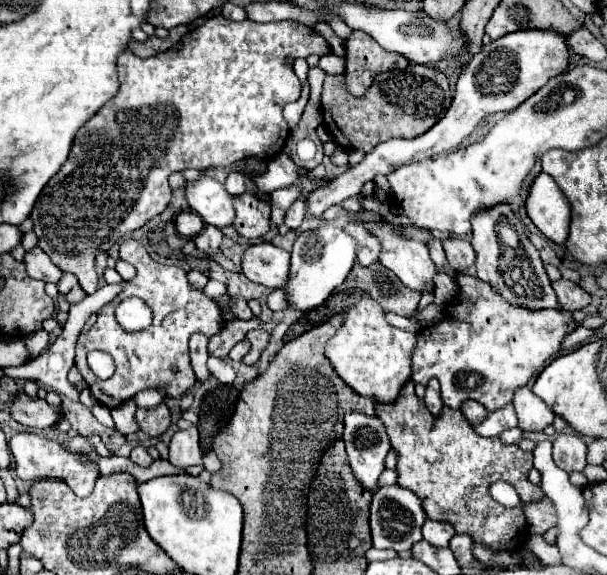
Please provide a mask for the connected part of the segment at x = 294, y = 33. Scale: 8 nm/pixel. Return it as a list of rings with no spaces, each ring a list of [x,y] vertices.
[[[222,16],[208,18],[202,26],[188,32],[176,46],[178,48],[170,48],[146,60],[128,50],[118,56],[118,96],[76,134],[70,158],[44,186],[30,214],[38,246],[58,268],[74,272],[86,294],[92,294],[98,288],[94,266],[96,254],[110,250],[126,232],[140,228],[168,206],[168,176],[172,172],[230,166],[248,156],[258,156],[260,160],[274,158],[274,154],[284,148],[290,134],[282,108],[300,98],[300,80],[284,60],[308,58],[310,54],[324,56],[330,52],[328,42],[300,22],[232,22]]]

